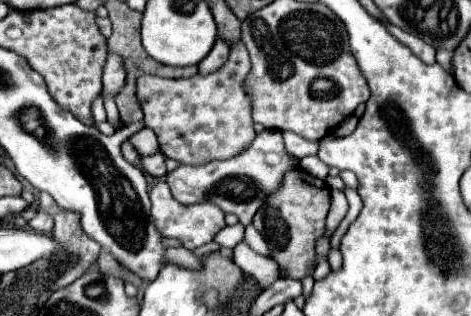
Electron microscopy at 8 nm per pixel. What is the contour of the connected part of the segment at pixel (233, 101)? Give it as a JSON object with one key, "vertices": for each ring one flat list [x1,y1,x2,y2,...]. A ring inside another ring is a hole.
{"vertices":[[236,40,230,46,230,56,222,68,212,74,194,74,192,78,160,78,144,74,136,80,136,96,144,112,144,124,152,128,160,142,160,152,180,164,202,164,208,160,224,160,244,152,256,138,254,120,252,120,252,98,246,92,246,76,250,72,248,50,242,40]]}

